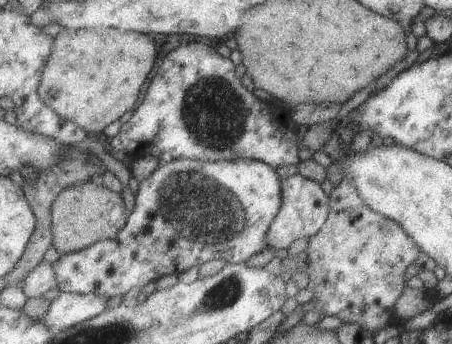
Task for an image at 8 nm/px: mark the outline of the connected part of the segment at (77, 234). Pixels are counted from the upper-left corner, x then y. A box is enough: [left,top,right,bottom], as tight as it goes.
[51,180,130,254]

